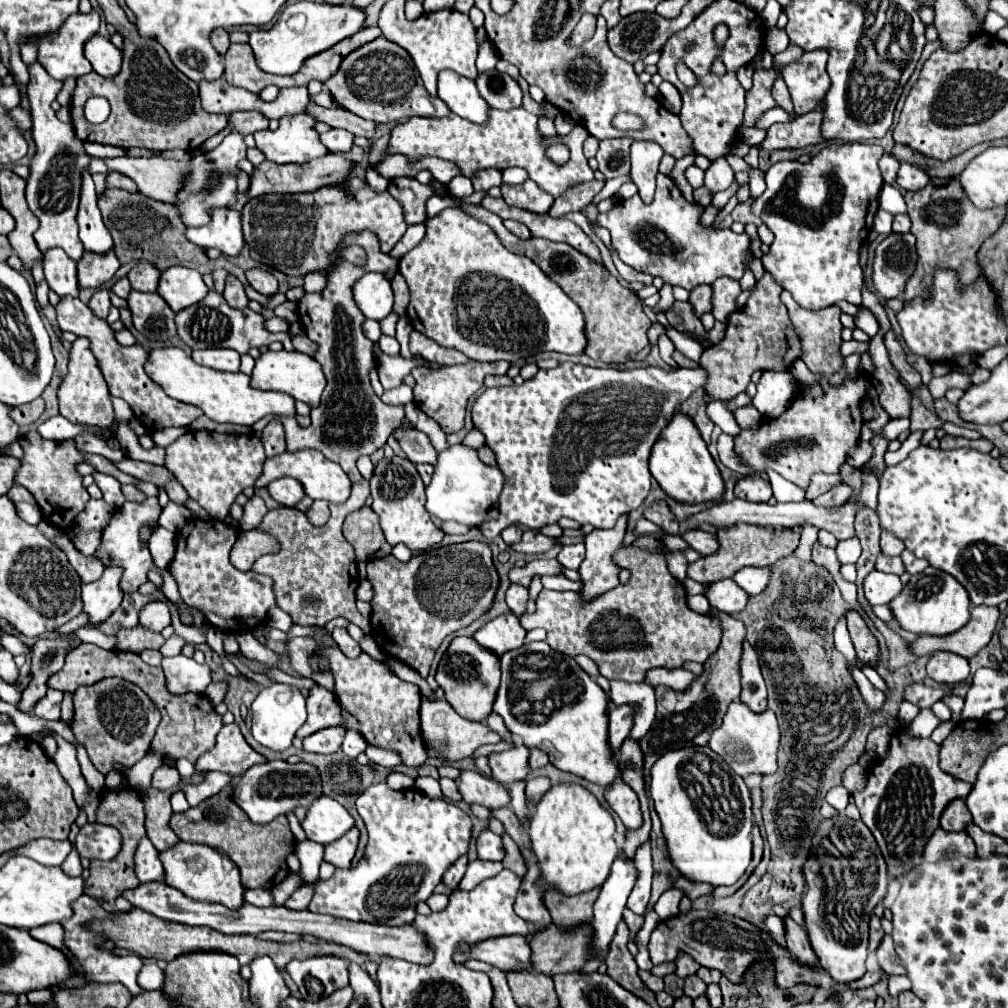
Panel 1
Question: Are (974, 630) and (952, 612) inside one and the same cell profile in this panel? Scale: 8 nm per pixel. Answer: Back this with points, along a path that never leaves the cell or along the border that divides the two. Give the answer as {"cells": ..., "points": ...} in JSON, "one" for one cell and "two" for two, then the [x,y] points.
{"cells":"two","points":[[920,636],[944,637],[947,635],[952,635],[955,631],[960,631],[969,622],[970,610],[972,609],[972,606]]}

